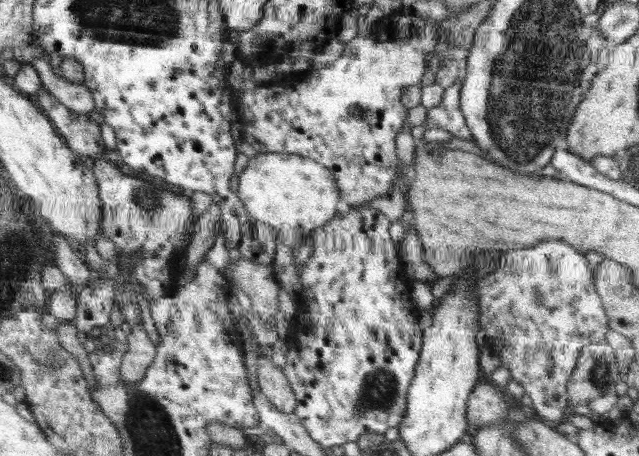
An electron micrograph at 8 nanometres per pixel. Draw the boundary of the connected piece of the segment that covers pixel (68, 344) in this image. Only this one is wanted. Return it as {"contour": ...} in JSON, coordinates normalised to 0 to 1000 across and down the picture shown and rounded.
{"contour":[[[88,708],[85,724],[92,754],[124,794],[124,807],[130,816],[136,849],[146,857],[150,851],[152,836],[147,833],[146,805],[142,805],[138,781],[139,772],[133,765],[131,754],[124,750],[119,717]]]}

